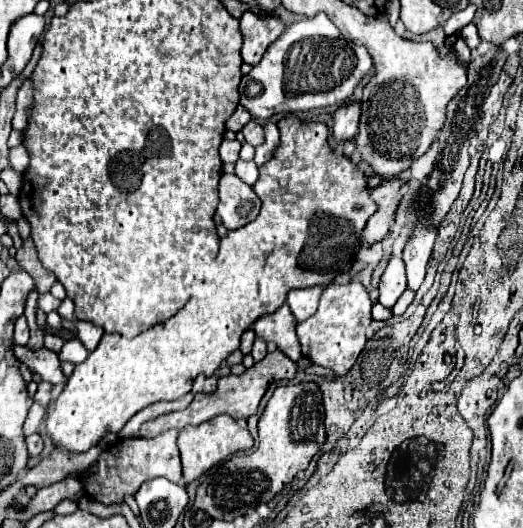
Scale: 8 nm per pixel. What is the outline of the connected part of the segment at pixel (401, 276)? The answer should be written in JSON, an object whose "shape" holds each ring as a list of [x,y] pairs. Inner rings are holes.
{"shape":[[[392,255],[382,277],[380,277],[380,303],[384,307],[394,307],[398,297],[406,289],[406,265],[402,257]]]}

